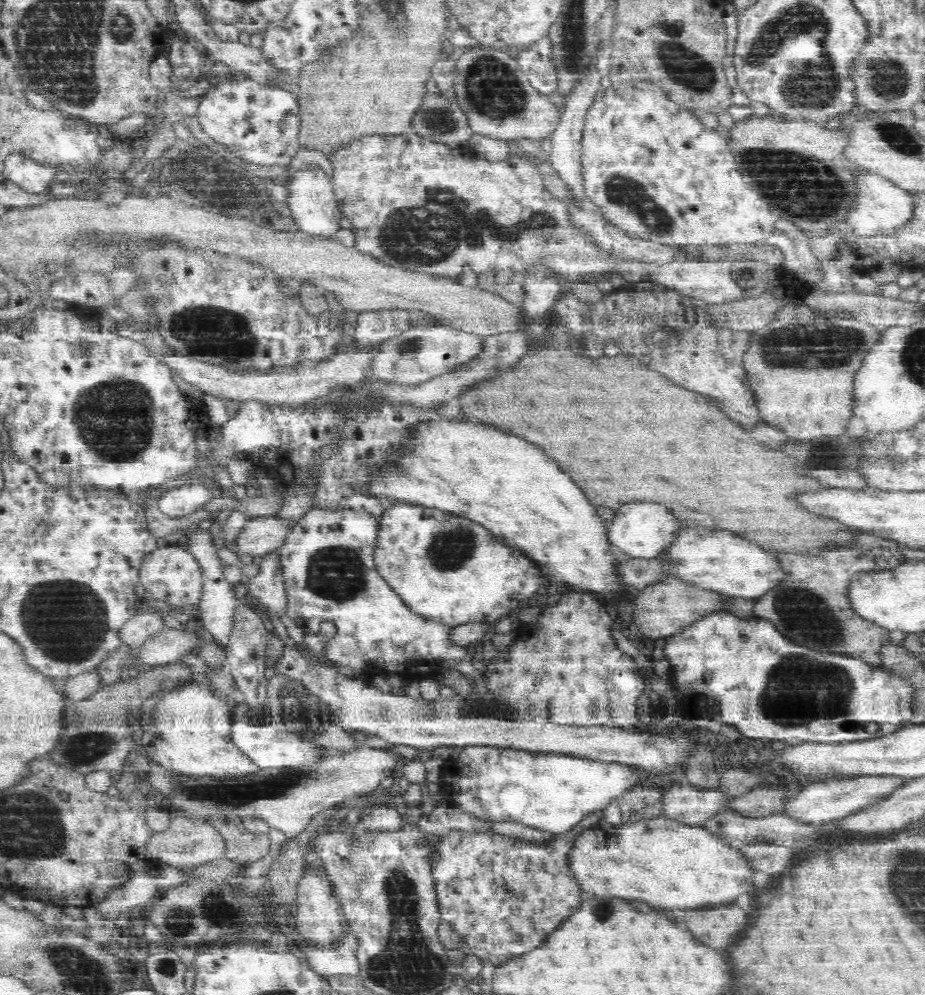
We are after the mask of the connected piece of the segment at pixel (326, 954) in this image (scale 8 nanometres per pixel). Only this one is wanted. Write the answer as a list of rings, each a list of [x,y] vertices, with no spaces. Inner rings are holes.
[[[348,931],[347,936],[343,940],[344,946],[336,950],[318,949],[314,946],[304,954],[307,960],[310,960],[312,968],[318,974],[322,974],[323,978],[329,978],[332,975],[352,974],[356,976],[360,972],[360,964],[358,964],[358,938],[355,932]]]

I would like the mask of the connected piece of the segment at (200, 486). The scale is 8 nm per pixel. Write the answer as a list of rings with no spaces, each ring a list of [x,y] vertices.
[[[193,481],[180,487],[168,489],[155,503],[168,516],[186,516],[204,509],[212,500],[212,492],[204,482]]]

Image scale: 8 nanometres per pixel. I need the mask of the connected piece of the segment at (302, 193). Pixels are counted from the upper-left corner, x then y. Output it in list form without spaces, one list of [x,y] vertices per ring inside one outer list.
[[[308,167],[298,170],[286,185],[289,190],[287,205],[299,230],[307,235],[322,238],[334,238],[338,230],[342,230],[342,208],[338,207],[338,199],[330,179],[329,172]]]

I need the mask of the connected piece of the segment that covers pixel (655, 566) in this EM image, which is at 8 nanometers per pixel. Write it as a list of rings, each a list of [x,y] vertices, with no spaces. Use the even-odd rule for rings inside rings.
[[[616,549],[615,553],[618,557],[618,568],[624,577],[624,586],[634,586],[642,590],[676,574],[673,560],[669,558],[630,556],[620,549]]]

